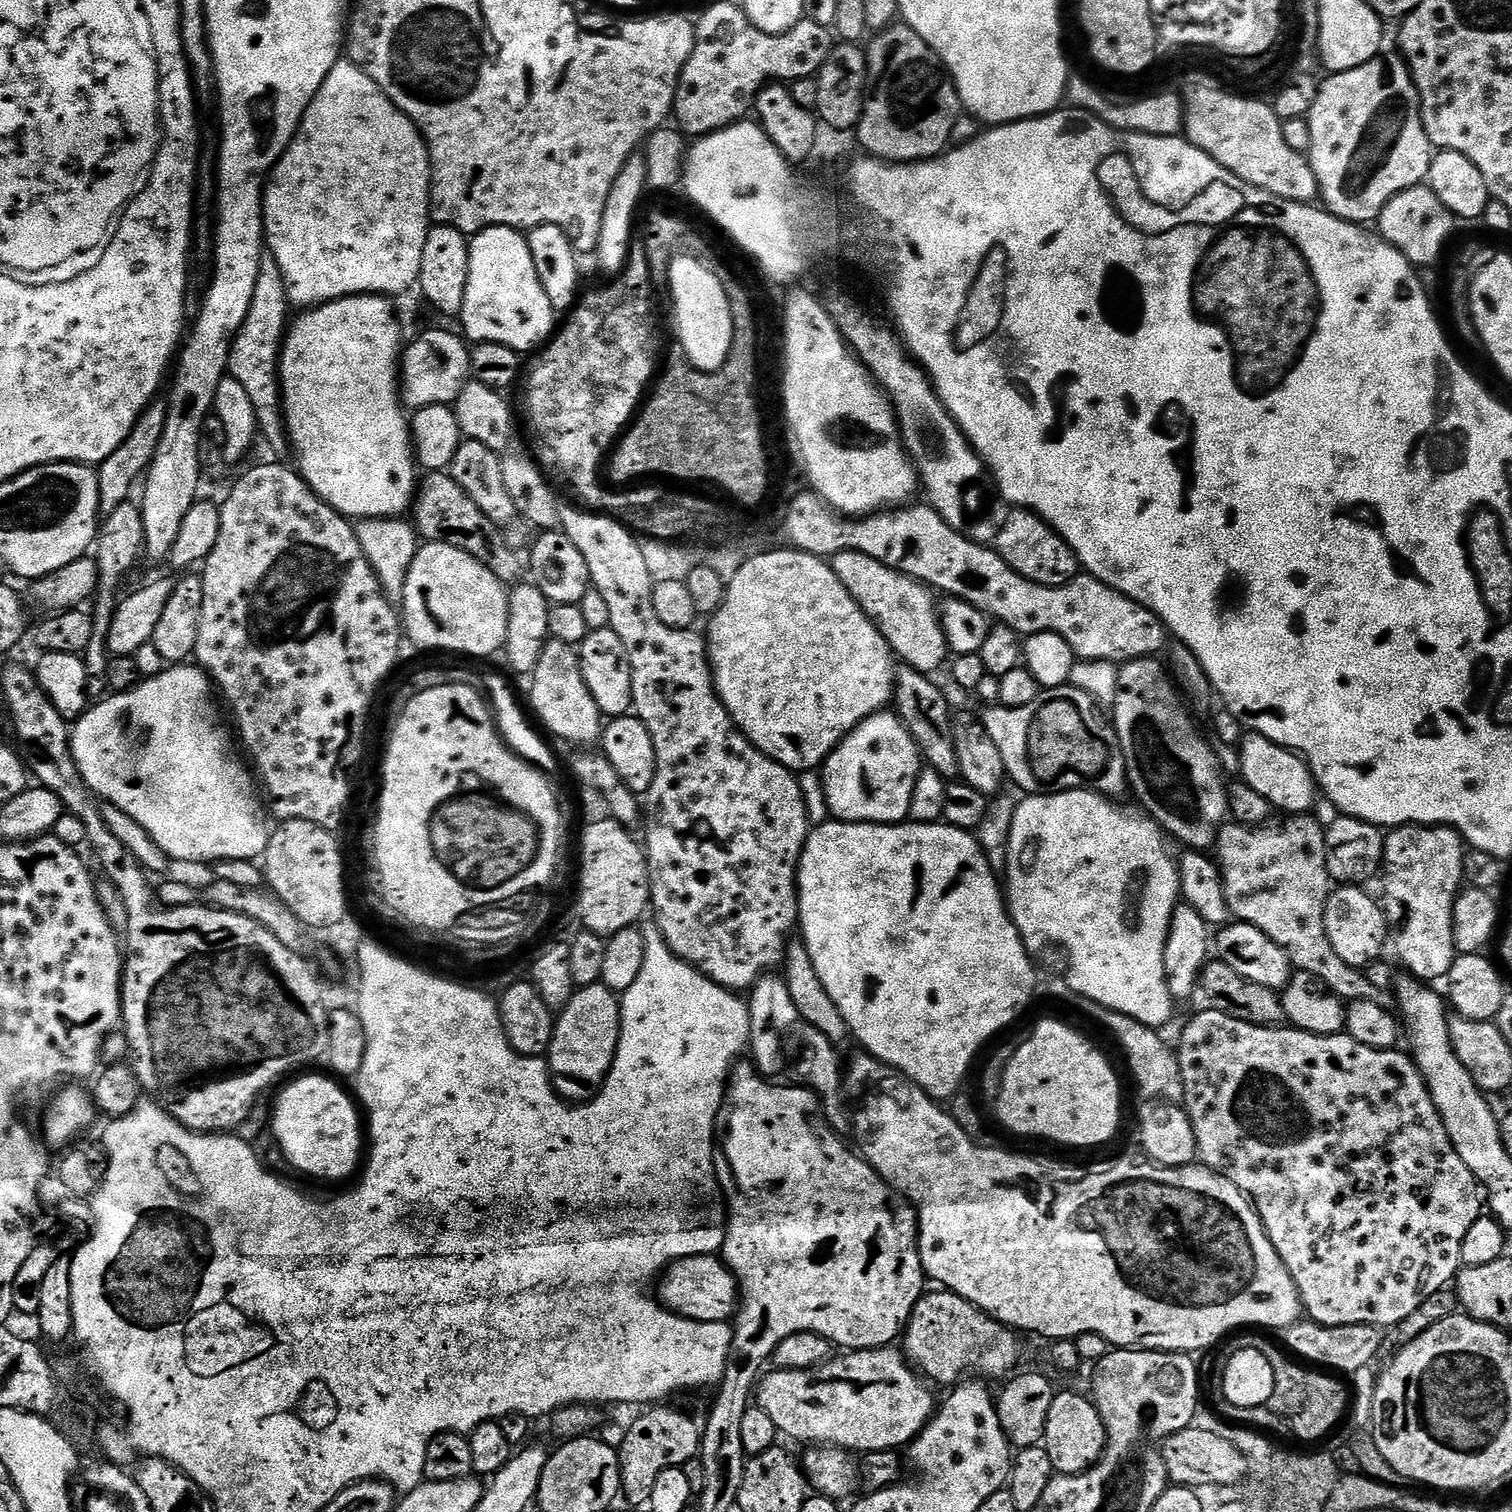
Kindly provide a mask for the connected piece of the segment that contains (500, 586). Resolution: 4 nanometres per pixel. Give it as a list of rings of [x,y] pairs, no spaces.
[[[424,542],[406,574],[402,632],[412,644],[432,652],[492,656],[504,646],[509,589],[478,558],[449,544]]]

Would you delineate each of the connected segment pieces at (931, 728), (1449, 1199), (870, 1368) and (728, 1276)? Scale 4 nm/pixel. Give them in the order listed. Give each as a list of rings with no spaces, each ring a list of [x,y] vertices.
[[[907,666],[901,667],[894,683],[894,708],[907,726],[908,733],[915,738],[923,763],[944,777],[945,781],[952,782],[960,775],[952,733],[954,712],[948,709],[948,700],[943,690],[932,680],[935,679],[931,675]]]
[[[1207,1011],[1198,1013],[1181,1030],[1180,1045],[1177,1043],[1174,1048],[1178,1058],[1180,1073],[1182,1074],[1182,1086],[1184,1087],[1182,1107],[1187,1112],[1190,1122],[1194,1126],[1198,1160],[1203,1167],[1211,1168],[1212,1171],[1220,1176],[1225,1176],[1230,1182],[1234,1182],[1234,1186],[1238,1186],[1238,1190],[1242,1190],[1245,1196],[1256,1205],[1256,1212],[1259,1214],[1261,1222],[1264,1223],[1266,1234],[1270,1238],[1274,1250],[1278,1250],[1278,1258],[1282,1258],[1286,1270],[1290,1270],[1290,1278],[1298,1290],[1300,1302],[1307,1319],[1316,1324],[1321,1324],[1322,1327],[1370,1326],[1387,1330],[1396,1323],[1401,1322],[1402,1318],[1407,1318],[1411,1313],[1417,1311],[1422,1306],[1422,1302],[1426,1302],[1426,1298],[1430,1298],[1430,1294],[1438,1294],[1438,1290],[1449,1287],[1455,1281],[1456,1273],[1462,1267],[1462,1238],[1466,1238],[1466,1233],[1469,1232],[1470,1226],[1474,1226],[1474,1222],[1478,1222],[1478,1218],[1485,1211],[1486,1193],[1484,1187],[1478,1182],[1478,1178],[1474,1178],[1470,1166],[1466,1166],[1466,1162],[1462,1162],[1462,1158],[1458,1158],[1458,1154],[1452,1149],[1450,1134],[1446,1134],[1446,1126],[1442,1122],[1440,1112],[1434,1106],[1432,1095],[1426,1086],[1424,1076],[1420,1073],[1411,1055],[1404,1053],[1403,1056],[1400,1050],[1381,1050],[1371,1048],[1370,1046],[1362,1046],[1362,1042],[1358,1042],[1353,1036],[1347,1034],[1315,1036],[1309,1032],[1299,1032],[1297,1028],[1291,1026],[1263,1028],[1262,1026],[1254,1026],[1250,1022],[1242,1022],[1238,1018],[1228,1016],[1225,1012]]]
[[[896,1346],[848,1350],[806,1370],[772,1370],[769,1373],[754,1389],[755,1403],[773,1419],[777,1433],[784,1435],[785,1432],[792,1440],[805,1440],[808,1446],[831,1446],[852,1454],[900,1450],[911,1444],[927,1426],[938,1404],[932,1397],[933,1389]]]
[[[719,1255],[691,1256],[676,1260],[668,1265],[659,1284],[659,1303],[674,1314],[685,1316],[687,1320],[731,1321],[740,1302],[740,1285],[736,1283],[736,1276]]]

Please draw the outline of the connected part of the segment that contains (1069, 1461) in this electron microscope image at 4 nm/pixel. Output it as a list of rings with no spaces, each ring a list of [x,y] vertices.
[[[1057,1391],[1054,1402],[1050,1402],[1050,1414],[1046,1414],[1046,1430],[1042,1446],[1046,1454],[1050,1454],[1053,1473],[1061,1476],[1077,1476],[1079,1472],[1085,1472],[1087,1468],[1094,1467],[1100,1461],[1100,1455],[1104,1452],[1108,1441],[1108,1431],[1102,1422],[1100,1411],[1096,1408],[1095,1403],[1087,1395],[1085,1396],[1079,1396],[1076,1392]]]

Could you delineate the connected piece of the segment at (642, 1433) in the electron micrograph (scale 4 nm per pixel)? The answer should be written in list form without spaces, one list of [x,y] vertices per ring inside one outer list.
[[[652,1406],[632,1425],[625,1427],[625,1440],[618,1449],[620,1453],[620,1491],[623,1499],[632,1504],[648,1504],[654,1490],[654,1481],[662,1470],[683,1468],[686,1462],[697,1459],[700,1455],[699,1423],[695,1424],[684,1412],[668,1406]]]

